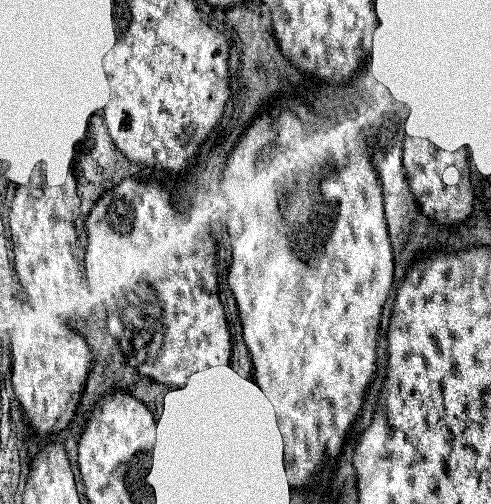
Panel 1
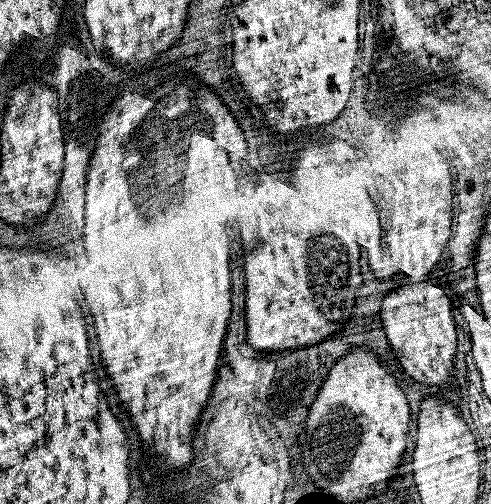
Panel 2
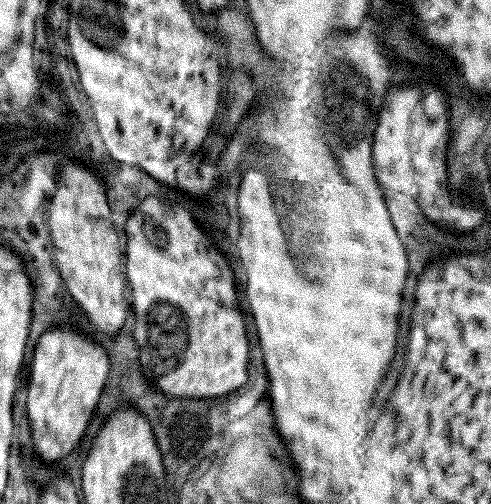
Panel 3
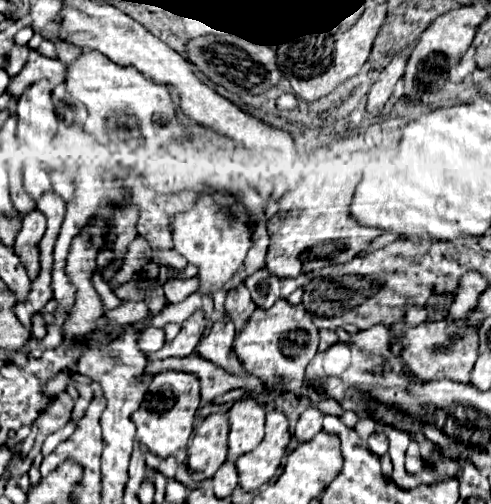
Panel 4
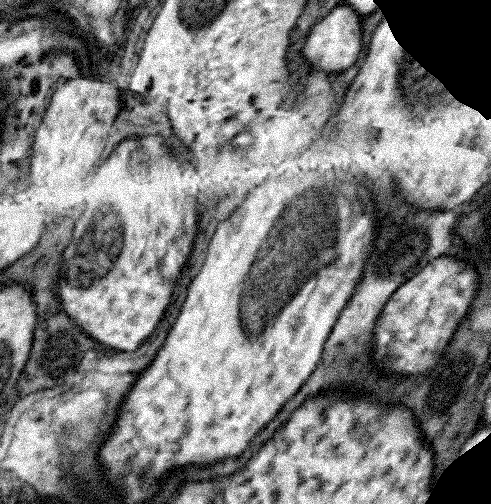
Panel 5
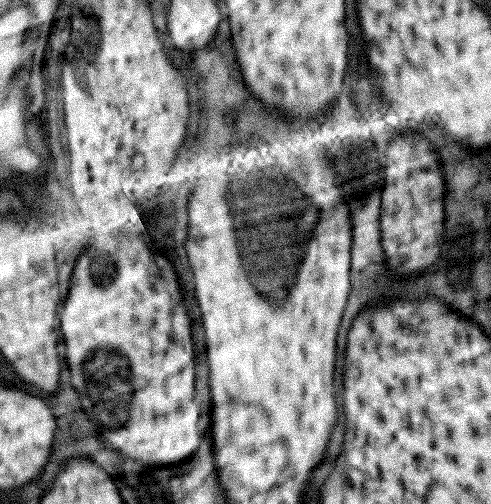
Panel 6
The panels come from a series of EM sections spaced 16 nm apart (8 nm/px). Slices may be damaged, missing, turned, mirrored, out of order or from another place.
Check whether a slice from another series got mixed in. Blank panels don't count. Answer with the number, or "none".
4

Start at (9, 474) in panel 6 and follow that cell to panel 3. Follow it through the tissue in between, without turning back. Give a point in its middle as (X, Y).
(67, 379)

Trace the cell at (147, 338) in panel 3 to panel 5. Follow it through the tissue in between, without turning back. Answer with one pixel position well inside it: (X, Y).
(133, 235)

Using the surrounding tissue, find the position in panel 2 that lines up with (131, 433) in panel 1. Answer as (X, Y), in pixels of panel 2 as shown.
(350, 387)

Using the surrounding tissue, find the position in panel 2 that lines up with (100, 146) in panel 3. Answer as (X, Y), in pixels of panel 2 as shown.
(354, 102)

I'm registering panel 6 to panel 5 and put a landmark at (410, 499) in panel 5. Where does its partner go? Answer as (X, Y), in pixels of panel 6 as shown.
(487, 369)

